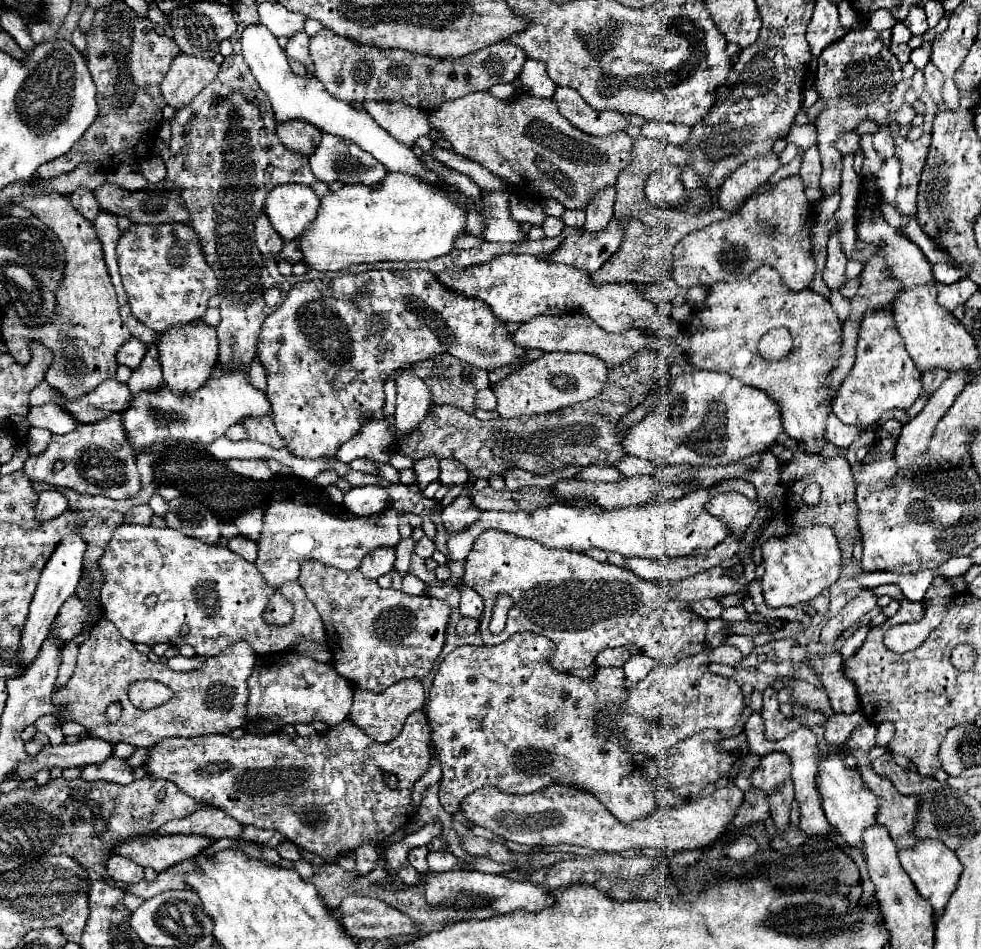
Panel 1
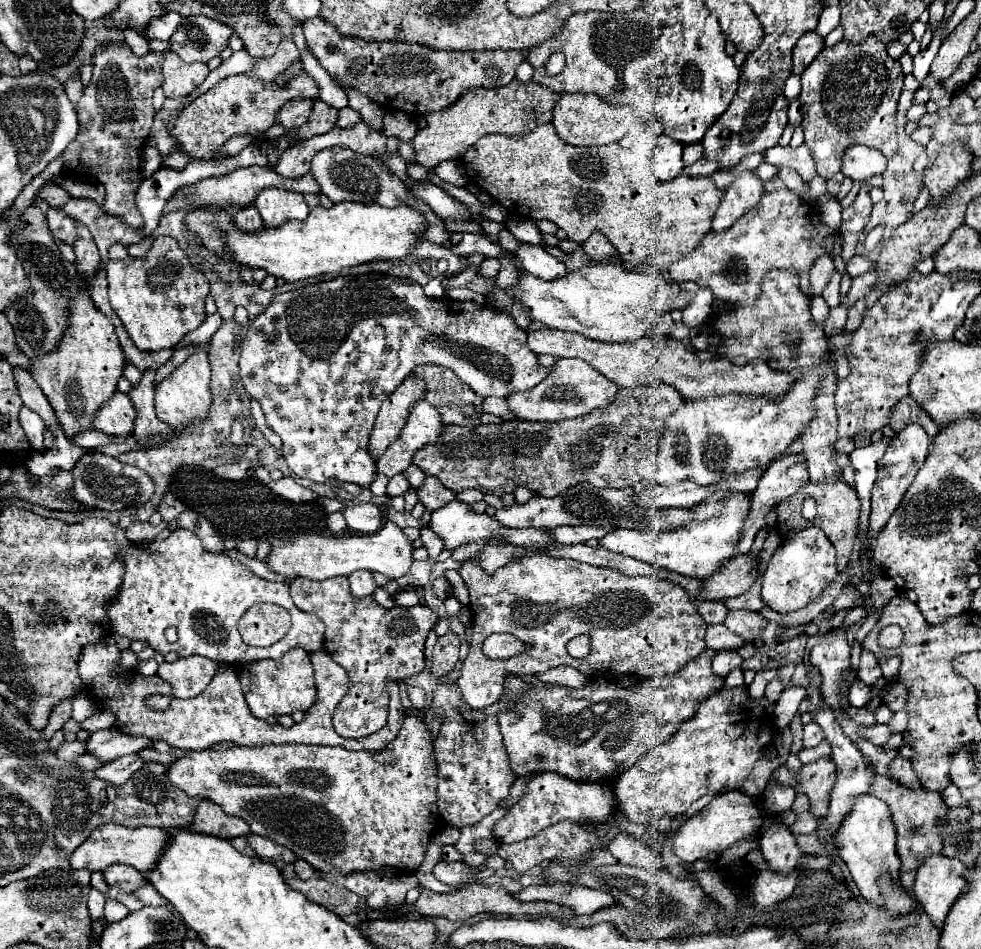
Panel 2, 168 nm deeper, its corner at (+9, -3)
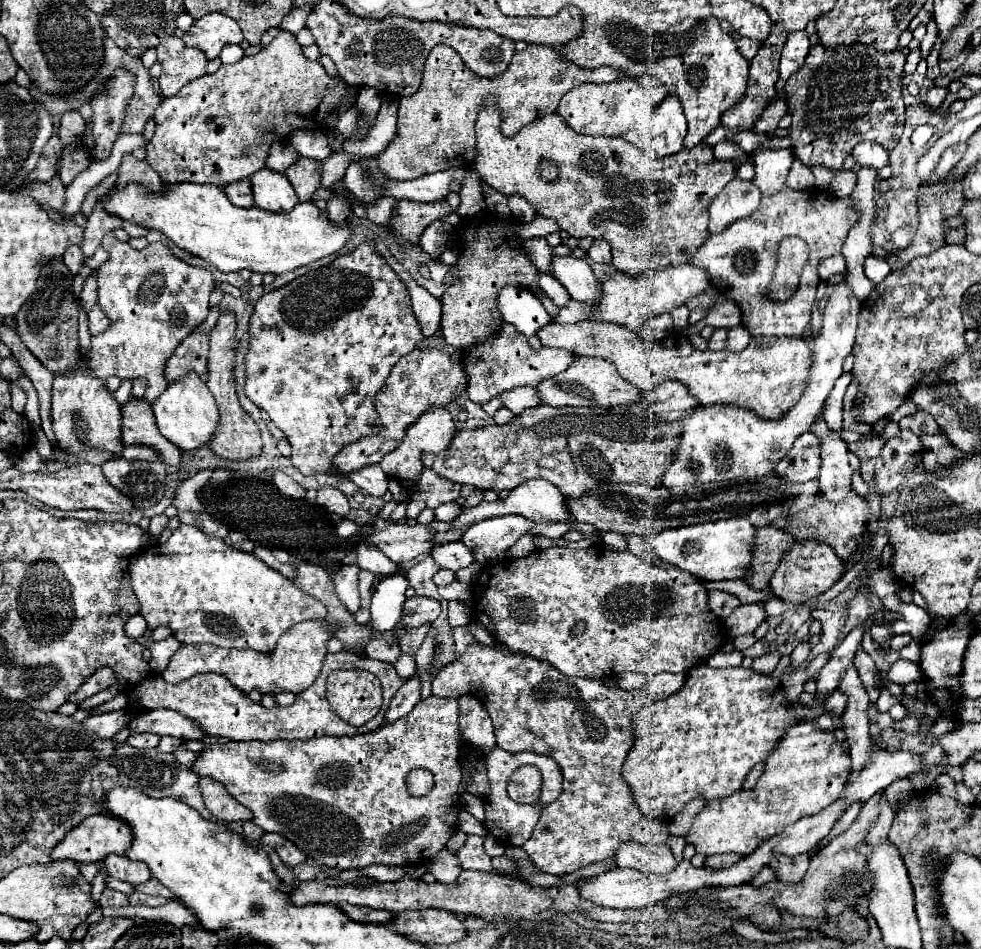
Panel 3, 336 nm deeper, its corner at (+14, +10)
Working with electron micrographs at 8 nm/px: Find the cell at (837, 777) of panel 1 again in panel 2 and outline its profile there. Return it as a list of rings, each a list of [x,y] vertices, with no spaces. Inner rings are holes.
[[[862,794],[856,796],[854,810],[850,810],[840,826],[832,834],[834,844],[838,846],[840,858],[846,862],[856,886],[860,888],[860,894],[870,900],[876,906],[882,906],[882,896],[876,886],[876,878],[882,872],[890,872],[894,880],[898,882],[898,870],[900,870],[900,860],[894,848],[894,824],[890,820],[890,810],[888,806],[878,800],[872,794]],[[860,812],[860,814],[858,814]]]

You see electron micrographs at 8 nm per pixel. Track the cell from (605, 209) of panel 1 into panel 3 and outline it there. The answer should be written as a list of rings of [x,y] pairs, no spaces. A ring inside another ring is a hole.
[[[603,239],[595,241],[587,255],[589,255],[589,259],[593,259],[595,263],[611,263],[611,247],[609,247],[609,243],[603,241]]]

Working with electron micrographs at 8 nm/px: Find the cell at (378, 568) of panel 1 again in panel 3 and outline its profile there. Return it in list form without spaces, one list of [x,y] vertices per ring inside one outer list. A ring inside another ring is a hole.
[[[343,565],[335,575],[335,593],[339,601],[347,607],[347,611],[357,613],[359,611],[359,591],[357,591],[357,577],[359,577],[359,567],[357,565]]]

